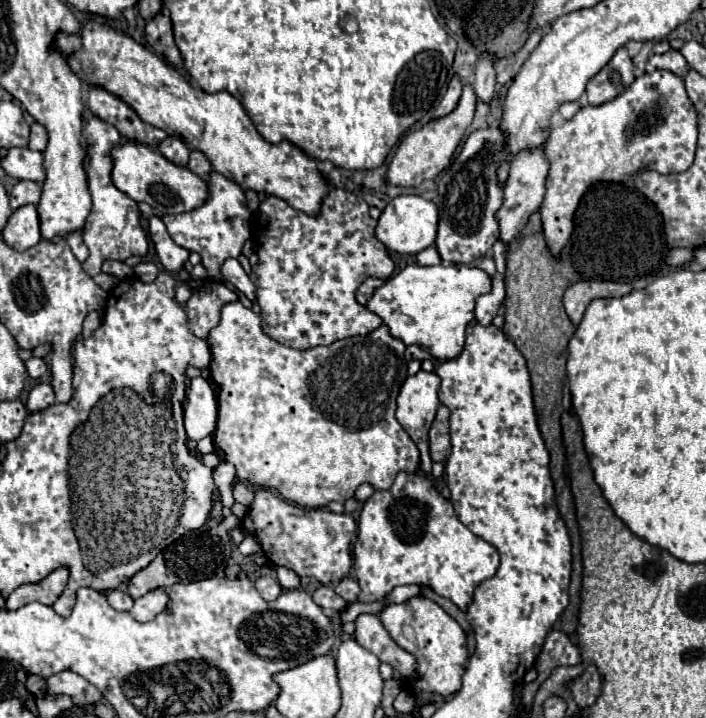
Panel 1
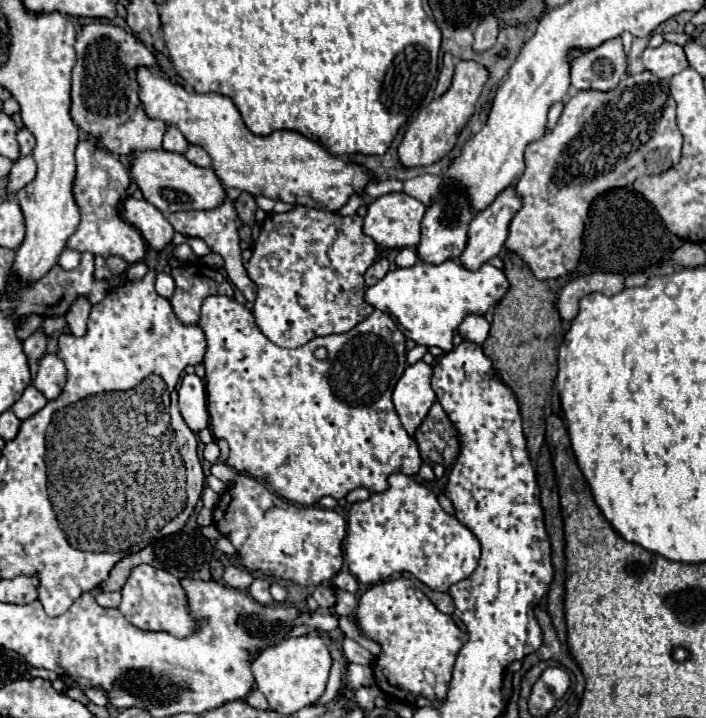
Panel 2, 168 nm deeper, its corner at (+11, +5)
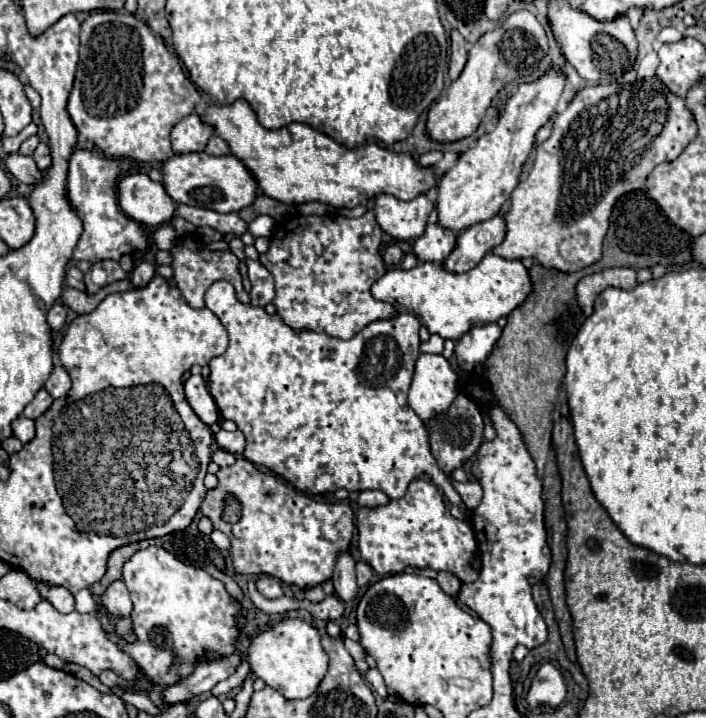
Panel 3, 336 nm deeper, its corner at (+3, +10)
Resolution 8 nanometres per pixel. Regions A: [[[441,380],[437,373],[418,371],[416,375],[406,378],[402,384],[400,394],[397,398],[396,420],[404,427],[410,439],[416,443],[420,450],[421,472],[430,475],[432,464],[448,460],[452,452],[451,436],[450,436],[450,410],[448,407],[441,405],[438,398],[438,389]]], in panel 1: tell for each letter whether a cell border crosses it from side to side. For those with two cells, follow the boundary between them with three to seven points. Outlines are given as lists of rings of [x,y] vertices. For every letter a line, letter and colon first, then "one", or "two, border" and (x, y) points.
A: two, border (441, 405), (435, 412), (428, 430), (428, 452), (433, 462)

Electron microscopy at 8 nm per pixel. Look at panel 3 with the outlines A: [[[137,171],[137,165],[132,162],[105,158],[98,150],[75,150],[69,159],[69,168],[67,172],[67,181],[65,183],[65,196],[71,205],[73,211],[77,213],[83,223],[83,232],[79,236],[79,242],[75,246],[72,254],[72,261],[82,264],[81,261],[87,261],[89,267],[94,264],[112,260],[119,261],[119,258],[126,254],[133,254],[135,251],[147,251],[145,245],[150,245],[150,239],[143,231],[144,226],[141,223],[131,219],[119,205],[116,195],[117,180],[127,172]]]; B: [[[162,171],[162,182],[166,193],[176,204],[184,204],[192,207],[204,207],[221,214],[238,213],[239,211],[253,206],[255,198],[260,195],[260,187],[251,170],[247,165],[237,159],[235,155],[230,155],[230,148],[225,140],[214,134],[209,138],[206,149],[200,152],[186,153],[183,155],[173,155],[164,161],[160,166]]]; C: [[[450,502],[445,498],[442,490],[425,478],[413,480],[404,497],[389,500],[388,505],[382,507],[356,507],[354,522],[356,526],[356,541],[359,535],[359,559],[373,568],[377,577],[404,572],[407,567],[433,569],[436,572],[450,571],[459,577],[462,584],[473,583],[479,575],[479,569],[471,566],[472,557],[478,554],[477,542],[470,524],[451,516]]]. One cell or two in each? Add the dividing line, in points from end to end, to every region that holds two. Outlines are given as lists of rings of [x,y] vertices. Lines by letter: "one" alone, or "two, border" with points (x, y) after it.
A: one
B: two, border (203, 152), (211, 155), (229, 154)
C: one

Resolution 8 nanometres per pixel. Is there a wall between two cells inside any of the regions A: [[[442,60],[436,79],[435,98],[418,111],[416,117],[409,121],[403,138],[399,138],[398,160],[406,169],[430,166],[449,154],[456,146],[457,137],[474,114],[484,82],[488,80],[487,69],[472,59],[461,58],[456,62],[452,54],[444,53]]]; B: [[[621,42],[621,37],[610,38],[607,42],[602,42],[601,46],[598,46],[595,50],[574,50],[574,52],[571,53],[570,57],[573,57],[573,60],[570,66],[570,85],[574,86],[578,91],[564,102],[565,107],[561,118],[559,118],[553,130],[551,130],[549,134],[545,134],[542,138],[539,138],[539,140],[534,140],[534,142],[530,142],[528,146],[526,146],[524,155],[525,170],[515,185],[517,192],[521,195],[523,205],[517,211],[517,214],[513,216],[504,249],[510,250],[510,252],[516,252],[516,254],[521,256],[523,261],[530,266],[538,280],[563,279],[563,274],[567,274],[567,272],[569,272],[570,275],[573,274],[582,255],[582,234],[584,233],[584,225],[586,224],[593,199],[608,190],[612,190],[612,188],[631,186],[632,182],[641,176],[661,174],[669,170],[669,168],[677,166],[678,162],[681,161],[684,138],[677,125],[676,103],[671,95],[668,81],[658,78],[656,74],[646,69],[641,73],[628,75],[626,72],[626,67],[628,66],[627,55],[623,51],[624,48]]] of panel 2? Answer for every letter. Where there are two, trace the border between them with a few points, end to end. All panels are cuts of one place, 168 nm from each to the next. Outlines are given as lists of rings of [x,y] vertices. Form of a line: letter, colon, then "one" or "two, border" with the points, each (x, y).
A: two, border (456, 62), (449, 87), (440, 96), (435, 97)
B: two, border (626, 73), (612, 89), (606, 91), (582, 89), (578, 91)

